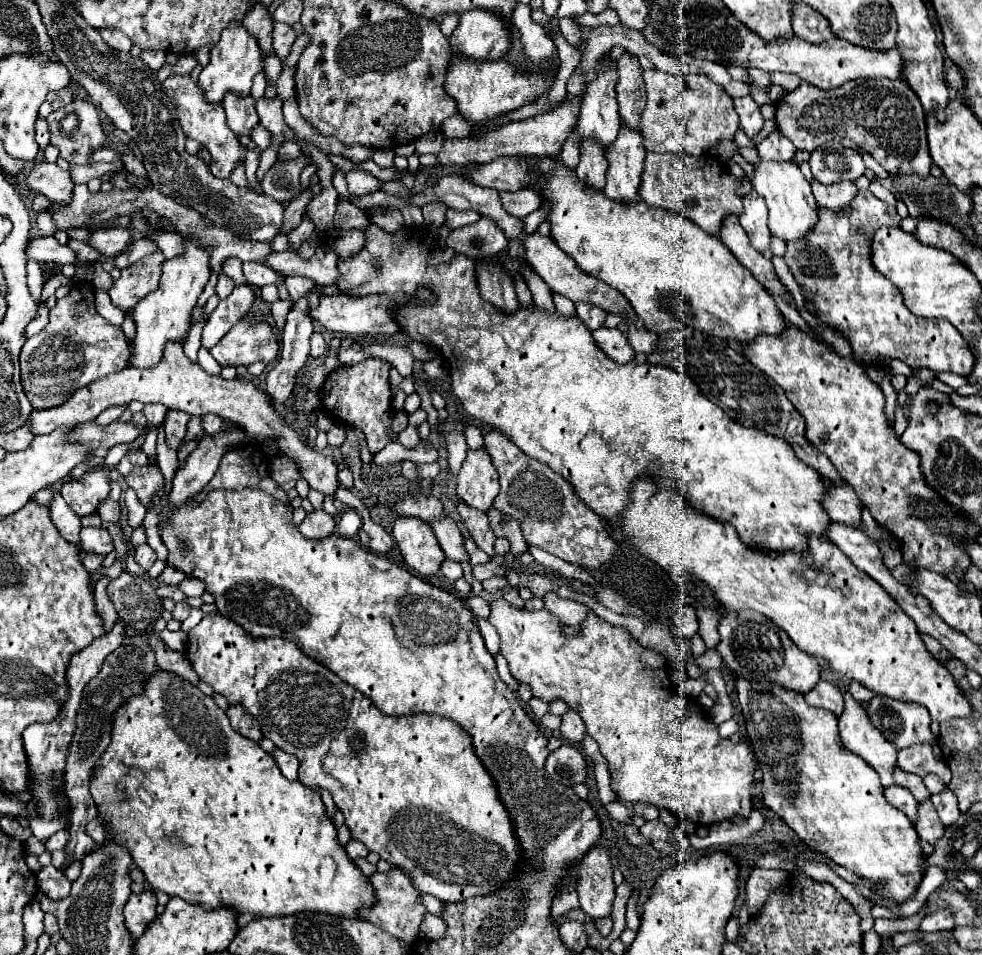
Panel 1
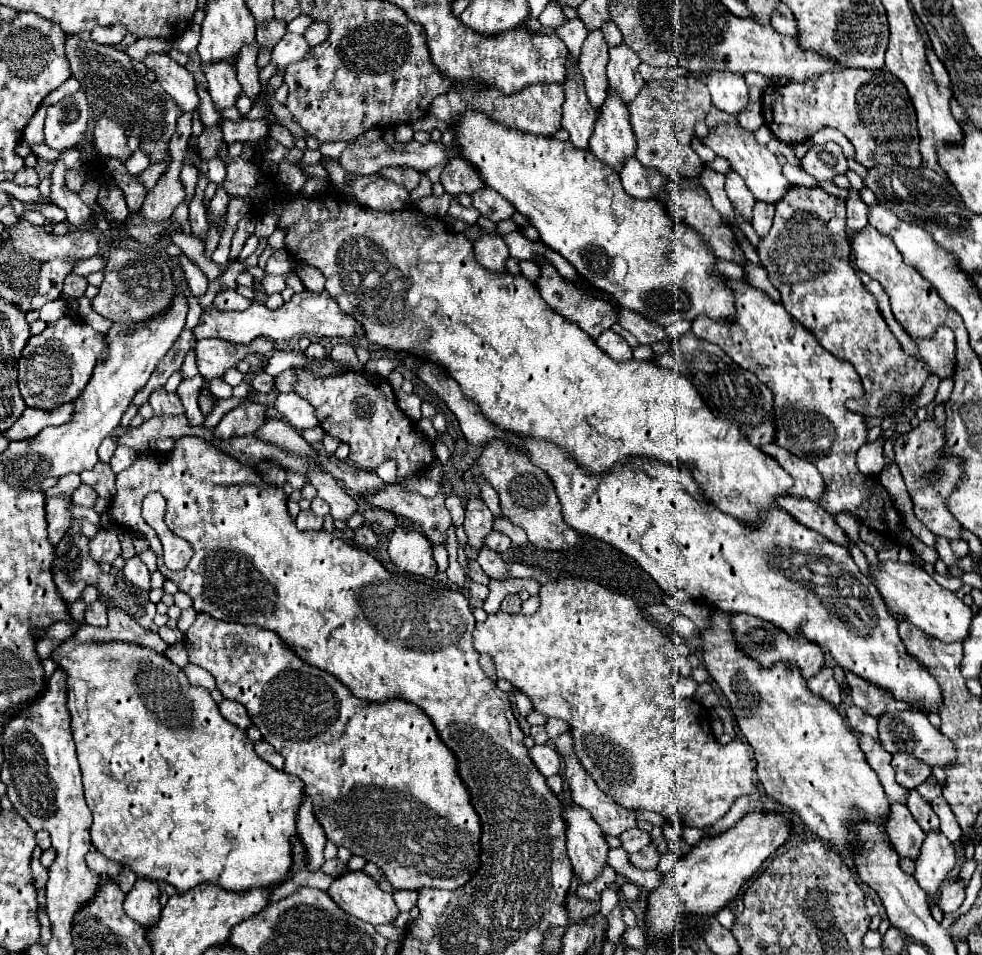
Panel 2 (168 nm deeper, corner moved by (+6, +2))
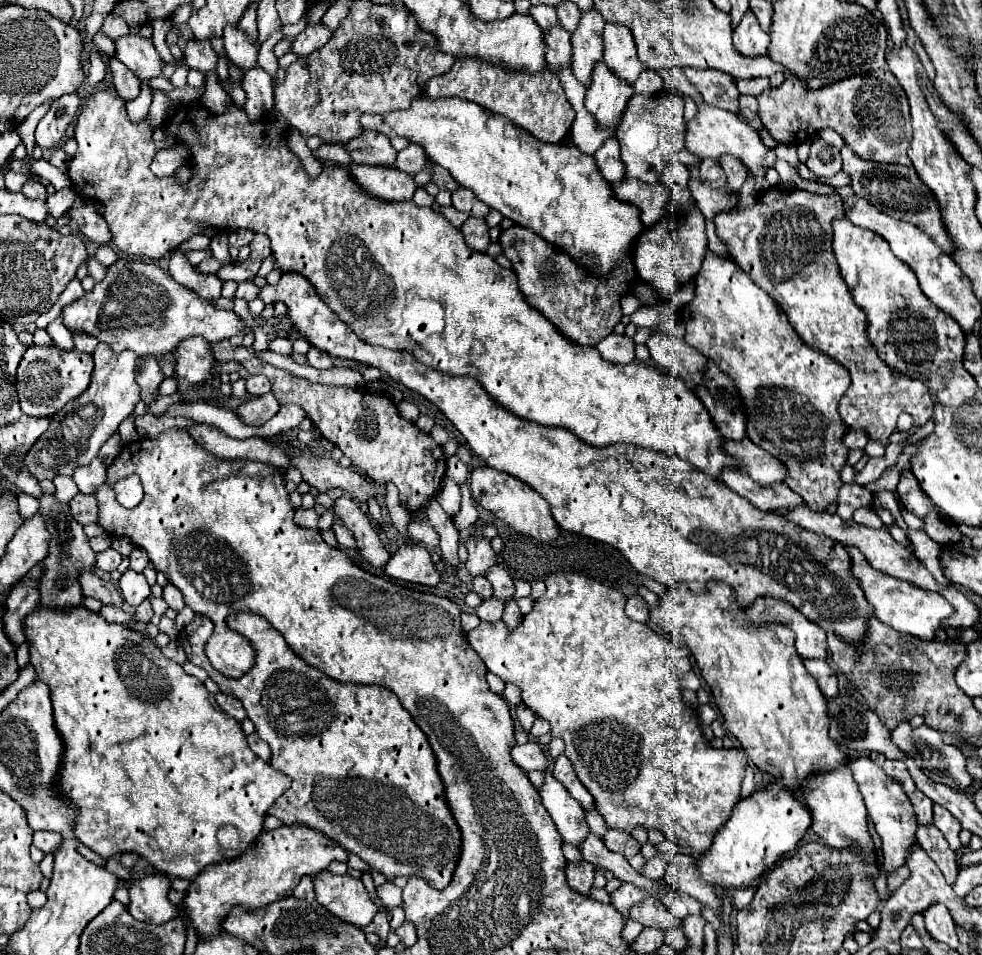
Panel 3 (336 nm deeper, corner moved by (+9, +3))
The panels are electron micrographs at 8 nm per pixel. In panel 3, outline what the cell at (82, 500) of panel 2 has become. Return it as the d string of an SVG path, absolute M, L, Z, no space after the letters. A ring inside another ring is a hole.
M57 476L57 478L53 480L53 484L55 484L55 488L57 488L55 498L57 498L59 502L71 502L71 500L75 498L75 494L79 492L79 490L77 490L77 484L75 484L73 478L69 478L69 476Z

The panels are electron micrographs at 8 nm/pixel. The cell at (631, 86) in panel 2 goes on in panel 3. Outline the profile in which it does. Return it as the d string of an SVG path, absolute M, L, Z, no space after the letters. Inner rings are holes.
M607 22L605 34L603 34L603 44L605 44L603 62L609 66L609 70L613 70L613 74L617 74L629 86L633 86L635 80L639 78L643 66L637 58L631 30L621 24Z

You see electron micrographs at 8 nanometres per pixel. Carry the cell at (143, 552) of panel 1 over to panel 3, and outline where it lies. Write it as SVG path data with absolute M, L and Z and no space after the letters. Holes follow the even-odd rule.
M127 568L123 574L121 574L121 580L119 580L119 590L125 598L125 602L129 606L139 606L145 598L149 598L151 590L149 590L149 584L145 580L143 574L135 572L133 568Z

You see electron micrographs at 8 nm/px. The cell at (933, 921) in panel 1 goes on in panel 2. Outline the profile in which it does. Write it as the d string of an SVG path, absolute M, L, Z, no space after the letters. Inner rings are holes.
M950 881L950 883L942 885L940 907L944 909L944 913L954 913L960 909L960 905L964 901L964 889L966 889L966 885L962 881Z

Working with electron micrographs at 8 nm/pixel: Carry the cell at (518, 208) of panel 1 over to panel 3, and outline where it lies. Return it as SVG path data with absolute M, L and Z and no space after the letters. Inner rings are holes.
M457 188L455 192L453 192L453 206L457 208L457 210L461 210L461 212L465 212L465 214L469 214L469 216L477 216L477 218L485 218L489 212L491 212L491 208L485 204L485 202L481 202L471 190L467 190L467 188Z

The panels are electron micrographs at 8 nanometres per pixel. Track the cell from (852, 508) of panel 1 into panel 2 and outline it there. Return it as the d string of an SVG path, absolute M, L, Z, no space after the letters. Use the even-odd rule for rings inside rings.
M776 445L760 447L760 451L774 457L780 463L780 467L784 467L784 471L788 471L788 475L794 479L794 485L788 489L788 495L804 497L818 503L818 499L824 495L824 481L812 463L788 451L782 451L782 447Z

